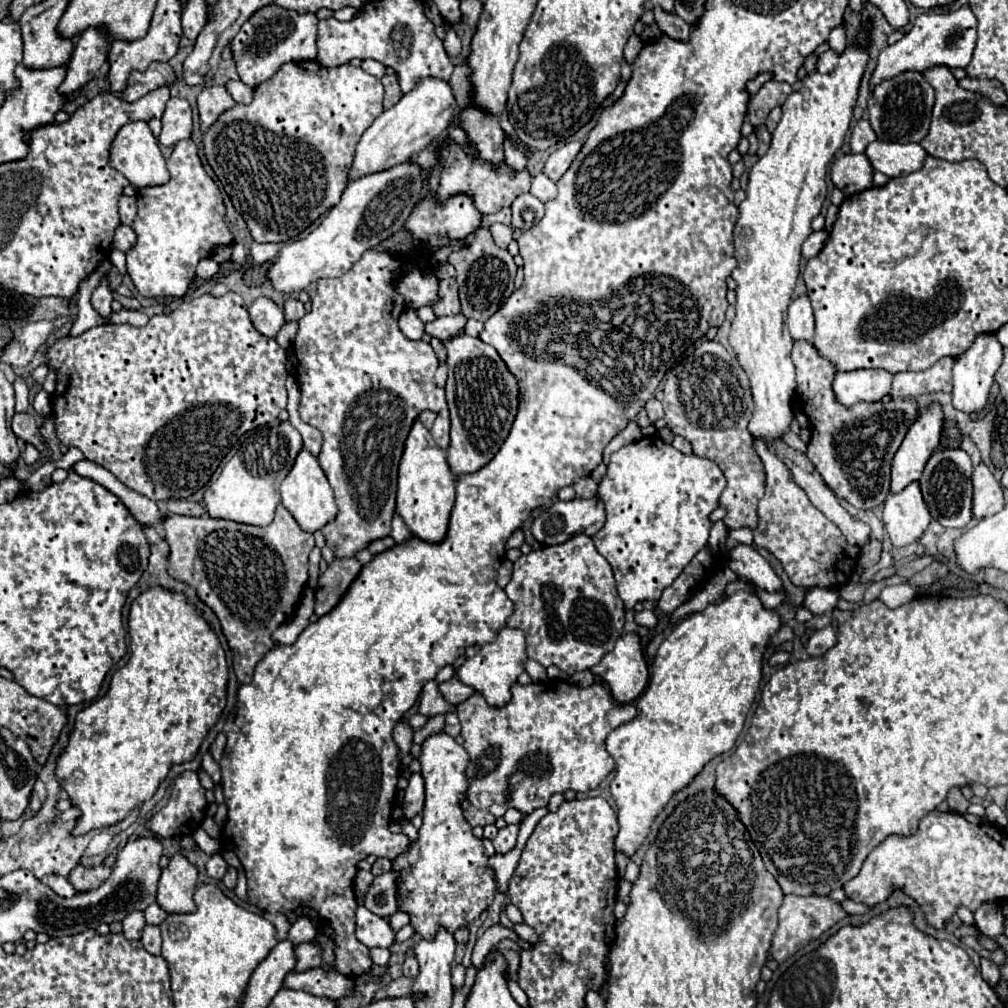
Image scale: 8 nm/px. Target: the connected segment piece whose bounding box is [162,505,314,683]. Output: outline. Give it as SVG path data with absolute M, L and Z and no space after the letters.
M276 507L274 521L268 527L252 527L224 519L212 517L182 517L182 515L166 515L162 521L164 537L170 545L168 555L168 573L194 587L196 595L216 613L222 633L228 639L228 647L234 659L234 673L240 683L250 683L254 673L254 665L274 649L272 633L294 613L302 587L308 581L308 555L314 547L312 533L304 531L296 519L282 507Z

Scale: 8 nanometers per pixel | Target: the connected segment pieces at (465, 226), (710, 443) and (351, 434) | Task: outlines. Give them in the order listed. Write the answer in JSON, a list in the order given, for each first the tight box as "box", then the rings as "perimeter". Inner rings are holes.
[{"box":[406,197,482,249],"perimeter":[[[450,197],[450,201],[446,201],[446,205],[430,205],[430,201],[426,201],[426,205],[418,205],[412,211],[412,215],[408,217],[406,229],[416,239],[422,241],[422,249],[430,249],[430,247],[426,247],[428,235],[436,233],[436,235],[448,235],[452,239],[462,239],[480,227],[480,219],[482,219],[482,213],[478,213],[478,209],[474,209],[474,203],[470,201],[470,197]]]},{"box":[664,341,764,529],"perimeter":[[[702,341],[694,353],[672,367],[664,385],[664,421],[674,435],[682,435],[692,443],[692,451],[712,459],[724,471],[728,485],[722,491],[720,505],[726,507],[728,529],[758,525],[756,507],[764,495],[764,467],[752,449],[748,421],[752,417],[752,395],[744,369],[718,341]]]},{"box":[294,251,446,557],"perimeter":[[[366,251],[342,277],[318,281],[316,297],[312,297],[312,309],[298,321],[300,329],[294,341],[298,357],[298,383],[302,391],[298,411],[302,421],[318,427],[324,435],[318,461],[334,489],[338,515],[334,523],[328,523],[322,531],[326,545],[336,557],[354,557],[354,553],[366,549],[370,541],[382,539],[390,533],[390,521],[396,509],[398,461],[402,457],[406,433],[410,431],[414,417],[418,417],[424,409],[434,413],[446,409],[444,389],[438,389],[434,383],[438,359],[432,347],[424,341],[406,339],[398,327],[398,317],[406,303],[394,289],[394,273],[398,273],[404,263],[422,269],[430,267],[430,259],[424,255],[400,259],[380,251]]]}]

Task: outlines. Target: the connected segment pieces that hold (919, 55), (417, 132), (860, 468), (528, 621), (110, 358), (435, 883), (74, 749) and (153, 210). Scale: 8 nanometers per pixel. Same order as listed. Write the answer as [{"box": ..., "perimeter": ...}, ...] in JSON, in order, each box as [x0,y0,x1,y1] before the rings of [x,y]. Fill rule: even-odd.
[{"box":[870,7,976,93],"perimeter":[[[960,7],[948,13],[922,13],[916,17],[912,29],[894,45],[888,45],[880,57],[878,65],[870,77],[870,93],[882,81],[888,81],[904,71],[926,71],[934,65],[946,67],[966,67],[972,59],[972,51],[976,47],[976,17],[972,9]]]},{"box":[348,79,454,179],"perimeter":[[[422,79],[410,93],[402,95],[402,99],[386,109],[360,137],[354,153],[354,161],[348,173],[348,179],[360,179],[370,173],[392,169],[394,165],[410,161],[410,157],[422,151],[434,137],[444,137],[450,121],[454,117],[454,93],[450,93],[448,81],[442,79]]]},{"box":[792,341,920,509],"perimeter":[[[796,341],[792,349],[792,361],[796,367],[796,395],[802,401],[802,409],[810,419],[812,435],[808,441],[808,459],[822,475],[826,485],[838,495],[848,499],[858,509],[872,509],[888,497],[890,489],[890,465],[910,425],[918,419],[920,407],[916,401],[876,401],[858,403],[850,409],[834,401],[830,389],[836,375],[834,365],[818,355],[812,343]]]},{"box":[506,535,624,675],"perimeter":[[[574,535],[566,543],[536,549],[522,555],[514,563],[514,573],[506,585],[506,595],[514,601],[514,613],[508,619],[508,627],[522,629],[526,635],[528,657],[540,665],[556,665],[568,675],[576,671],[592,669],[600,659],[614,649],[614,643],[624,629],[624,603],[616,591],[616,581],[610,563],[596,551],[588,535]]]},{"box":[46,291,286,501],"perimeter":[[[228,291],[222,297],[214,297],[210,293],[200,295],[192,301],[184,301],[176,311],[170,315],[154,315],[144,327],[134,325],[100,325],[94,329],[88,329],[86,333],[78,337],[62,337],[46,351],[46,365],[50,371],[56,371],[56,391],[52,393],[52,415],[54,415],[54,427],[56,437],[66,447],[78,447],[86,459],[102,465],[104,469],[112,471],[126,487],[134,489],[136,493],[142,493],[144,497],[152,501],[166,501],[166,499],[188,499],[194,491],[204,487],[212,473],[218,469],[226,453],[232,449],[232,445],[250,429],[256,429],[260,425],[272,423],[282,409],[286,409],[286,351],[276,343],[276,339],[264,337],[258,333],[248,317],[248,309],[238,293]]]},{"box":[392,731,496,939],"perimeter":[[[444,731],[422,743],[420,763],[426,783],[424,821],[418,829],[418,839],[392,859],[392,871],[398,871],[398,911],[410,915],[410,925],[422,939],[434,939],[440,929],[454,933],[460,927],[470,927],[488,909],[496,893],[494,871],[484,855],[482,839],[472,835],[472,827],[462,815],[462,801],[468,789],[468,759],[466,749]]]},{"box":[54,587,228,835],"perimeter":[[[162,587],[140,593],[130,607],[128,635],[128,663],[112,675],[106,695],[76,715],[68,745],[58,755],[60,765],[56,765],[54,771],[56,779],[70,795],[72,805],[80,809],[72,835],[84,835],[92,829],[116,825],[126,819],[136,805],[148,801],[174,763],[190,761],[196,755],[202,739],[218,721],[226,705],[228,665],[224,649],[198,609],[186,603],[184,595],[170,593]],[[210,697],[216,697],[218,703],[212,705]]]},{"box":[126,139,234,297],"perimeter":[[[190,139],[178,141],[170,159],[166,161],[170,171],[170,181],[156,187],[144,187],[138,191],[138,217],[132,229],[138,235],[134,249],[126,253],[126,267],[132,283],[144,297],[184,297],[190,283],[196,277],[196,265],[200,259],[210,257],[214,245],[232,245],[234,237],[224,221],[224,203],[218,185],[208,177],[198,157],[198,149]]]}]

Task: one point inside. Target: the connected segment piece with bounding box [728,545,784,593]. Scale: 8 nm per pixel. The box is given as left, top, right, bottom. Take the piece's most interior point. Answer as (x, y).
(746, 562)

